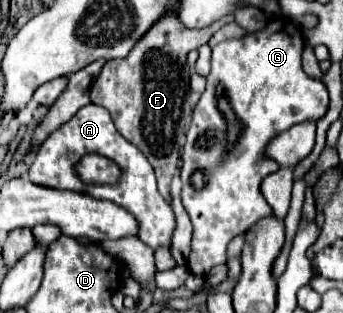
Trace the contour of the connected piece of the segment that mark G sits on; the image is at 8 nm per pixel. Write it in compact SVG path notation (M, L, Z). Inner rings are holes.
M289 19L269 21L261 31L247 33L239 39L225 39L213 47L207 87L193 109L193 121L189 125L187 143L181 155L181 199L193 223L191 253L187 259L187 267L193 275L207 277L215 265L225 263L227 243L235 235L251 229L259 219L273 215L271 205L261 193L261 181L277 171L277 163L265 155L269 141L301 121L321 119L327 111L327 87L321 81L311 79L301 67L303 47L303 31L297 29Z

